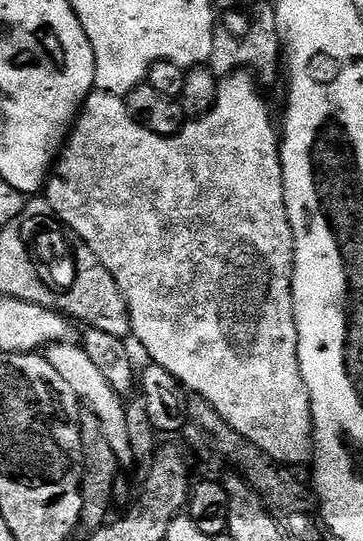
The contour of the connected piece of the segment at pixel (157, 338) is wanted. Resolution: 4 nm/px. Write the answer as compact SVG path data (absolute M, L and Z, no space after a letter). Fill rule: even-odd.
M246 71L221 78L218 82L218 98L210 111L197 119L187 120L173 137L161 137L143 125L135 125L132 115L126 110L125 100L95 91L82 105L82 112L78 114L78 120L58 154L56 171L51 172L44 186L44 197L53 216L65 228L67 225L77 240L92 247L96 259L100 259L100 263L108 267L112 279L116 279L116 287L120 287L130 312L133 340L138 340L146 348L147 355L151 357L149 360L164 367L164 371L171 373L183 389L206 399L244 439L260 447L279 464L297 467L311 460L314 420L310 414L308 387L304 383L298 358L298 328L294 318L294 236L284 203L280 133L276 125L274 129L270 109L261 91L259 82Z

